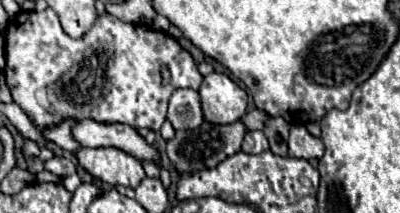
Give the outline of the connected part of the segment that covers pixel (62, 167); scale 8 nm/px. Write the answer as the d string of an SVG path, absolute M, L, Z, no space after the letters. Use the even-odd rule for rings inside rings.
M55 156L51 160L45 162L45 170L53 172L53 174L59 174L59 176L71 176L75 172L75 164L63 156Z

